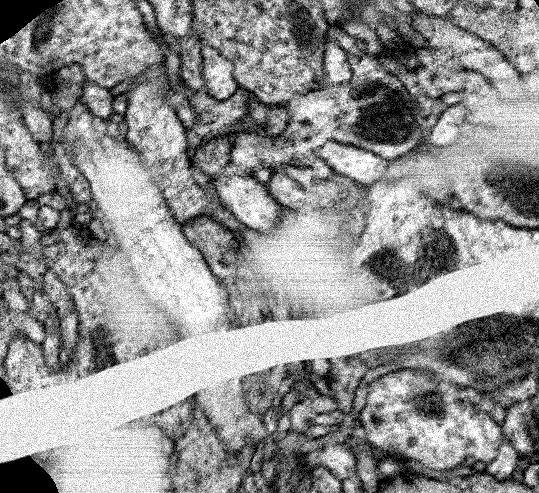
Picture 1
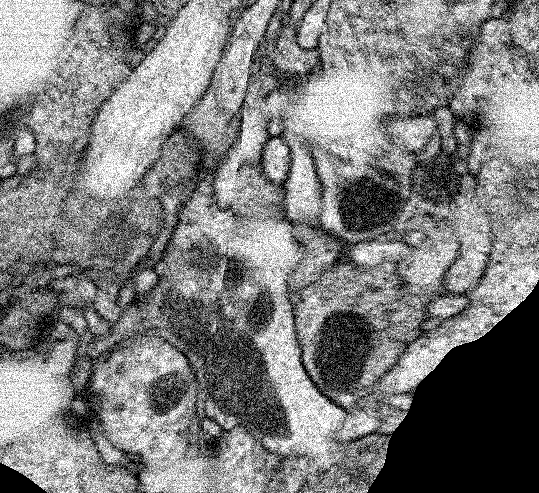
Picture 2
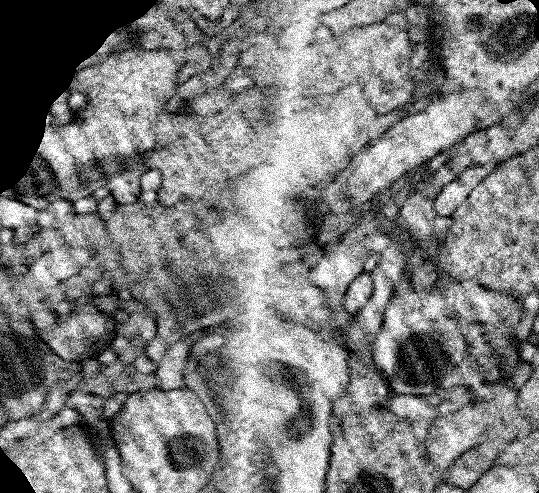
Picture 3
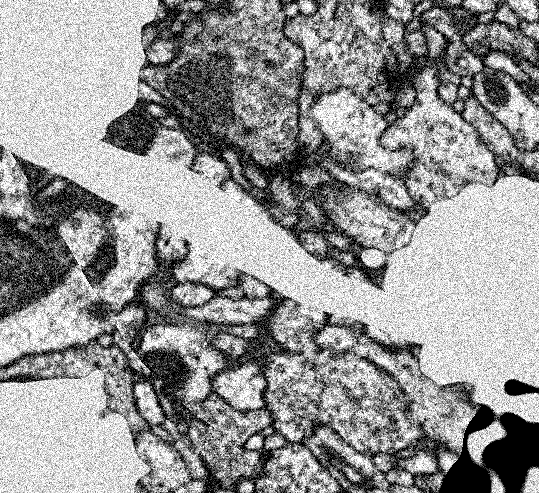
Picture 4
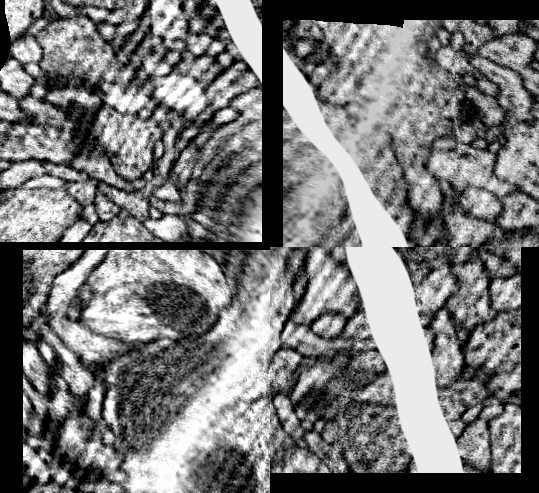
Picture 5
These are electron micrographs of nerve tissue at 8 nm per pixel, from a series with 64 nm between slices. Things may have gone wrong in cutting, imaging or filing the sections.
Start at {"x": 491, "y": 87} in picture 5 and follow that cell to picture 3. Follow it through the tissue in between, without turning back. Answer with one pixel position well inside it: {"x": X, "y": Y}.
{"x": 240, "y": 79}

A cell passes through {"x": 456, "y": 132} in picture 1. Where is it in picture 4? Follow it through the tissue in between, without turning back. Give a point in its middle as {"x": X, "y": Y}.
{"x": 145, "y": 395}

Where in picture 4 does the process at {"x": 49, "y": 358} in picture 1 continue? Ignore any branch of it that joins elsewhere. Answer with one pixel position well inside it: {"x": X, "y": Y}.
{"x": 398, "y": 5}

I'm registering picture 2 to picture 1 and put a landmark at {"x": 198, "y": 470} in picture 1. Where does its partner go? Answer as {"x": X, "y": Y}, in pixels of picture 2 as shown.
{"x": 20, "y": 213}

